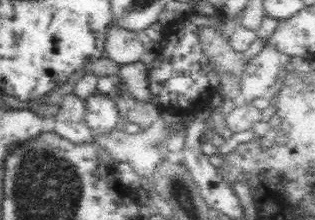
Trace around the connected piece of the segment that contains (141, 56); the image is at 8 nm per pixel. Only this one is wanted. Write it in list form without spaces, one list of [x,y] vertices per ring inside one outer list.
[[[109,26],[105,38],[104,51],[115,65],[146,61],[152,55],[151,47],[140,33],[131,33]]]

